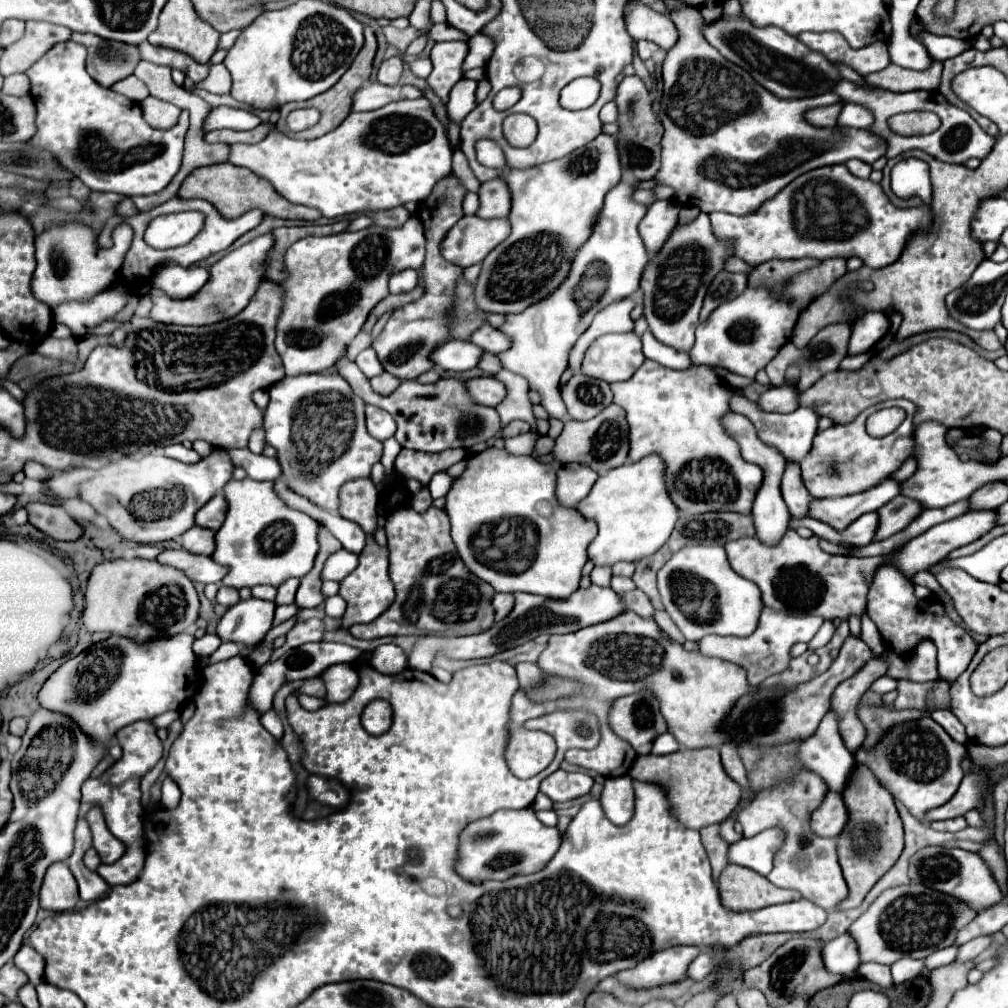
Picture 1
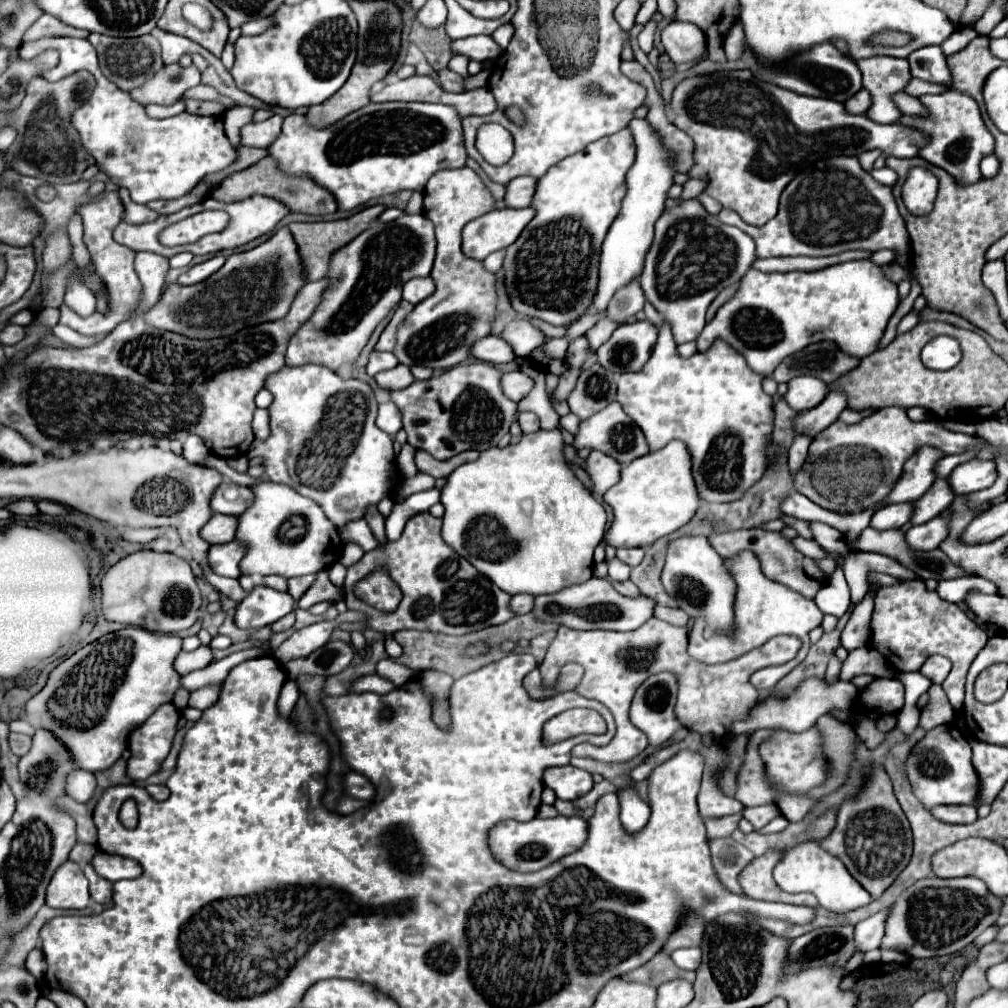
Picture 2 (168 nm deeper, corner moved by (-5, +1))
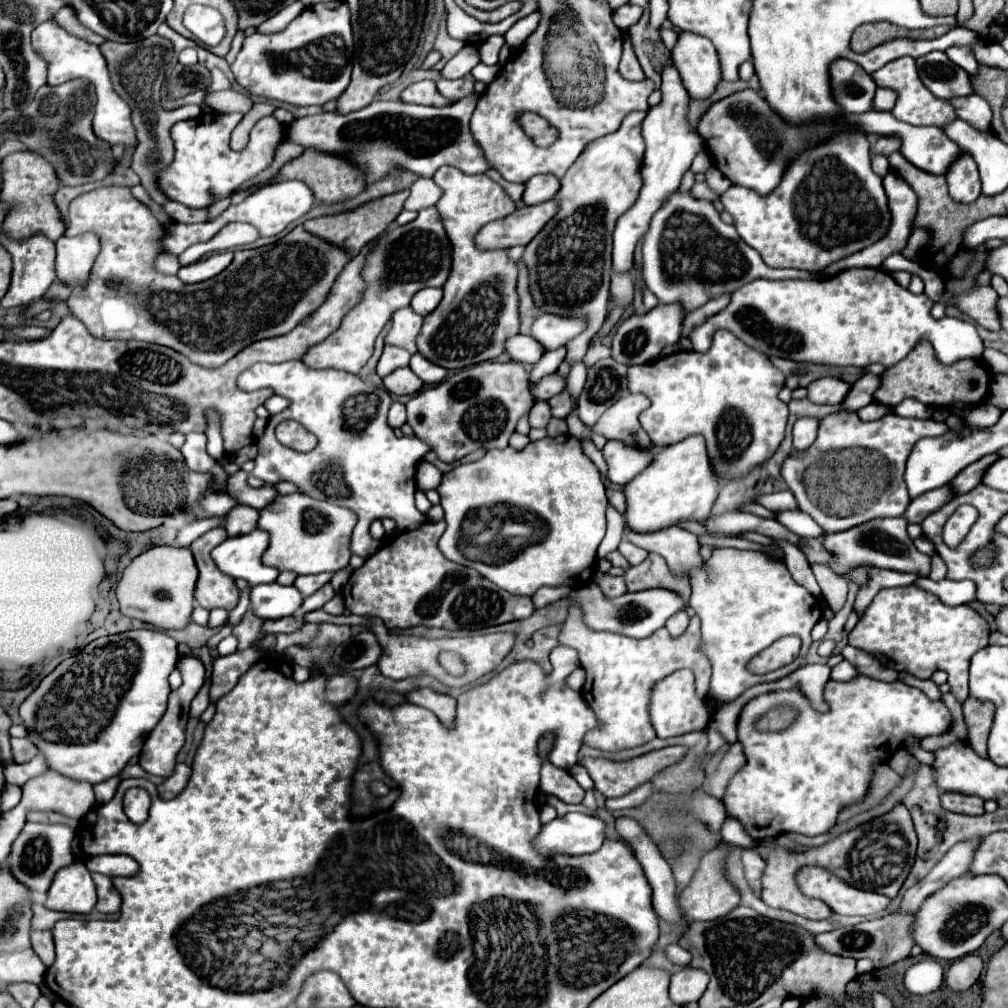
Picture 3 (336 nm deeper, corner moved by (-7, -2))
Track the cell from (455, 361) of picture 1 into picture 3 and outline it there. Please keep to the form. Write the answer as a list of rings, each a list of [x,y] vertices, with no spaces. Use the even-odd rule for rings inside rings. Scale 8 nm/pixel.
[[[515,335],[515,337],[507,339],[507,353],[513,361],[533,365],[543,357],[545,347],[529,335]]]

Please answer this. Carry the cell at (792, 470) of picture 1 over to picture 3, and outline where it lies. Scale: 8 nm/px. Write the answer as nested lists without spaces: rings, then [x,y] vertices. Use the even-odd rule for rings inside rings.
[[[799,419],[793,425],[793,449],[807,449],[817,439],[819,419]]]

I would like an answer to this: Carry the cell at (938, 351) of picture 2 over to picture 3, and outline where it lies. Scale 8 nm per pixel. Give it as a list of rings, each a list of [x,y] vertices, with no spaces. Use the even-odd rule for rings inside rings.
[[[847,269],[827,281],[755,279],[737,289],[723,311],[697,325],[689,339],[693,351],[705,353],[713,333],[727,329],[767,357],[833,367],[867,367],[871,363],[893,367],[919,341],[929,341],[945,365],[967,357],[981,359],[983,341],[975,325],[953,317],[933,319],[931,307],[933,301],[925,293],[913,295],[881,269]]]

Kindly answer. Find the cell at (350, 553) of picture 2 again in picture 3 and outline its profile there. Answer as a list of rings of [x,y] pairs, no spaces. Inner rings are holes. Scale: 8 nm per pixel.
[[[301,361],[277,365],[255,363],[237,377],[237,387],[241,391],[271,387],[277,395],[291,399],[289,409],[269,417],[265,433],[257,441],[259,453],[251,475],[265,483],[291,481],[313,499],[331,501],[355,511],[359,517],[351,539],[351,551],[355,555],[367,559],[381,547],[381,541],[375,541],[369,535],[369,525],[375,519],[389,517],[397,523],[399,531],[417,529],[425,523],[425,515],[417,511],[413,497],[417,491],[417,465],[429,453],[429,445],[423,439],[419,441],[417,435],[397,437],[393,433],[387,423],[387,411],[393,403],[387,389],[379,389],[347,371],[309,369]],[[287,419],[301,423],[319,437],[319,443],[311,453],[295,453],[277,441],[275,427]]]

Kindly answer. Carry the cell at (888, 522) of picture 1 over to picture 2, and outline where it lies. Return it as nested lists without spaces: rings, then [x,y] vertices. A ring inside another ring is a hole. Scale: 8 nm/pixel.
[[[939,478],[933,482],[933,486],[921,496],[921,500],[913,502],[913,512],[911,512],[911,524],[925,524],[931,518],[939,516],[945,508],[951,506],[953,502],[953,492],[949,490],[949,484],[945,478]]]

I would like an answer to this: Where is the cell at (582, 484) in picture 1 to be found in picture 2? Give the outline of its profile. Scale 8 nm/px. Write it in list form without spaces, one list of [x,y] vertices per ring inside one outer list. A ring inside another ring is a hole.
[[[595,450],[587,456],[585,470],[593,484],[593,494],[603,496],[605,490],[609,490],[617,482],[617,474],[621,466],[617,466],[617,462],[613,462],[613,458],[609,458],[607,454],[597,454]]]

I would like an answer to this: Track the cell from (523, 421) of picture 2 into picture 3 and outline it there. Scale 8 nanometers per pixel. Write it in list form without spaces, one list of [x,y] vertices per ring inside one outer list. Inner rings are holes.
[[[537,401],[533,409],[529,411],[529,423],[531,427],[547,427],[551,419],[551,407],[547,401]]]

